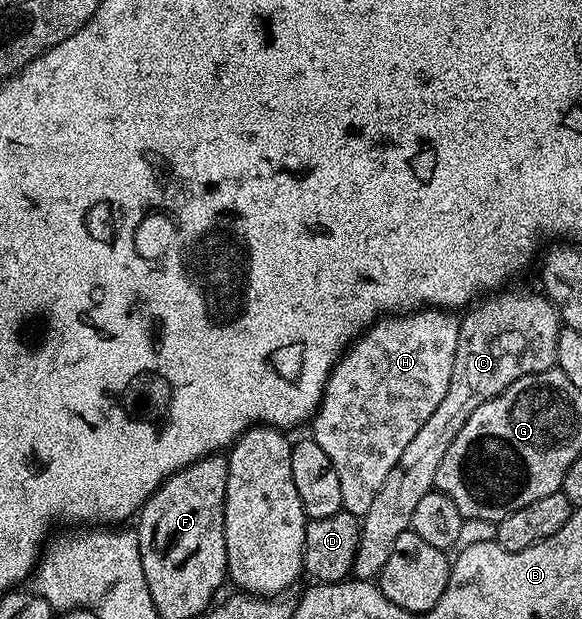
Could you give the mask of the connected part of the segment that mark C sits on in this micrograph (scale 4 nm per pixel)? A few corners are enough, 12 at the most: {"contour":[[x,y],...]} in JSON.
{"contour":[[511,288],[462,314],[449,391],[361,519],[378,578],[481,403],[556,368],[558,309]]}

